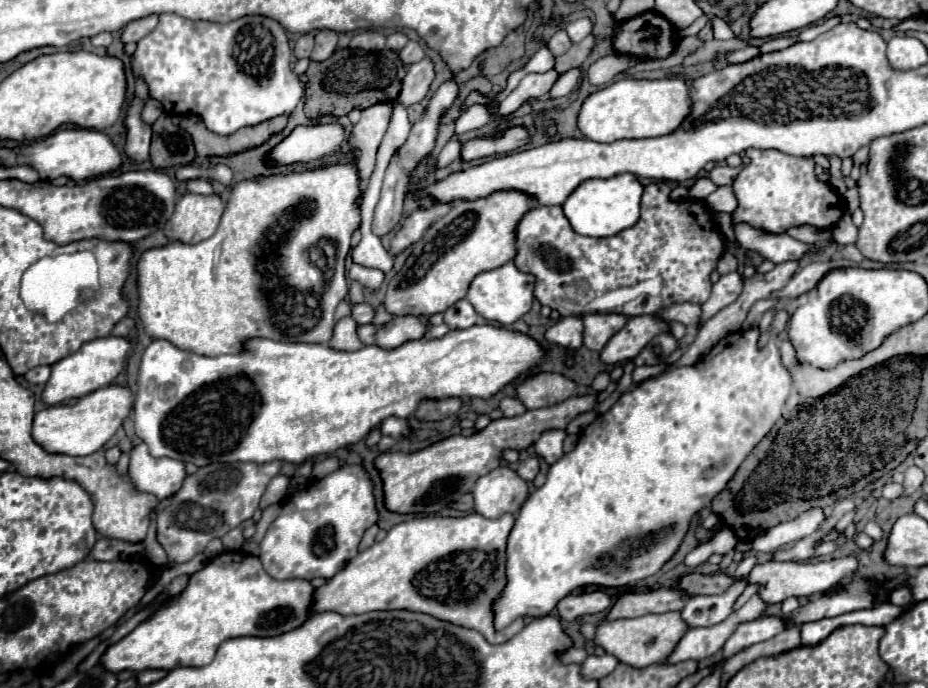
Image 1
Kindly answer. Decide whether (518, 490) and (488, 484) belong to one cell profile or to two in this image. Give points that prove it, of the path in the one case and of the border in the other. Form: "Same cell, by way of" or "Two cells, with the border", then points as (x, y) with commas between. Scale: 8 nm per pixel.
Same cell, by way of (496, 484)

